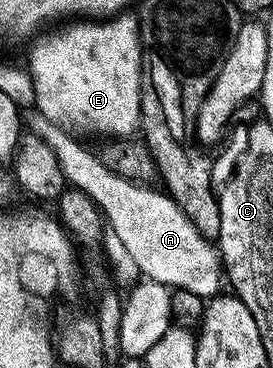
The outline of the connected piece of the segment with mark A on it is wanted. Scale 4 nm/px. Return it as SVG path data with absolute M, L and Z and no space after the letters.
M37 111L31 113L30 118L29 116L25 118L25 128L36 134L50 148L52 155L56 155L67 182L73 188L84 191L98 205L105 224L116 231L125 249L133 256L143 278L160 283L171 290L183 289L203 299L219 296L221 289L218 288L224 285L224 266L215 242L200 235L200 231L192 227L192 219L188 219L188 215L184 215L184 211L176 207L176 203L166 192L161 188L149 189L151 187L149 184L129 181L127 177L116 175L116 171L109 169L95 150L93 153L92 150L85 149L76 138L69 137L74 135L67 132L63 126L52 123L43 113Z

